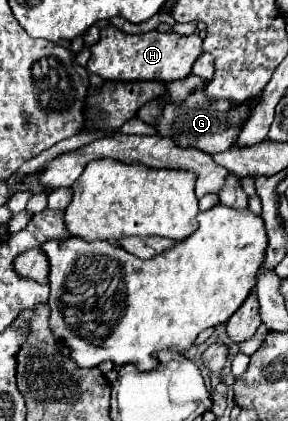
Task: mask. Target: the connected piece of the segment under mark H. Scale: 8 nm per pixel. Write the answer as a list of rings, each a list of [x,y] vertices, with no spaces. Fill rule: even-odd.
[[[117,27],[101,29],[101,39],[91,45],[91,59],[87,63],[87,71],[99,75],[103,81],[175,81],[183,79],[191,73],[191,65],[201,55],[201,37],[193,35],[177,35],[177,33],[159,33],[149,31],[141,35],[127,35]]]

